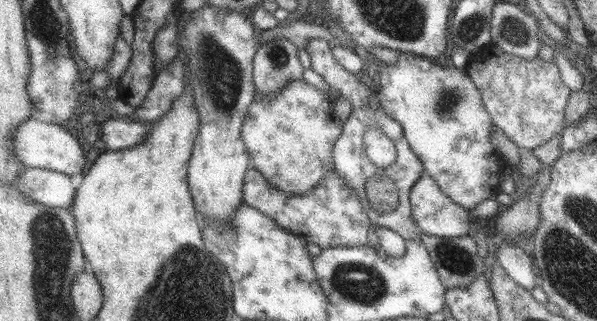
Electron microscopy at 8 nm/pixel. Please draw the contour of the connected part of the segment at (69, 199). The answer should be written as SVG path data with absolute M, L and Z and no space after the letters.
M26 167L16 184L22 194L50 207L68 210L72 210L79 189L71 175L44 168Z

